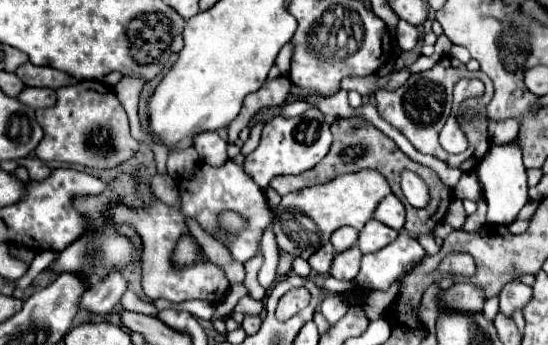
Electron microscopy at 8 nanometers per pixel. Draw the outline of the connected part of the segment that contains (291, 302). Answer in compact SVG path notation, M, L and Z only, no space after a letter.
M295 288L295 290L289 290L281 300L279 300L279 306L277 306L277 318L283 322L283 320L289 320L291 316L295 316L297 312L301 312L307 304L309 304L309 292L305 288Z

